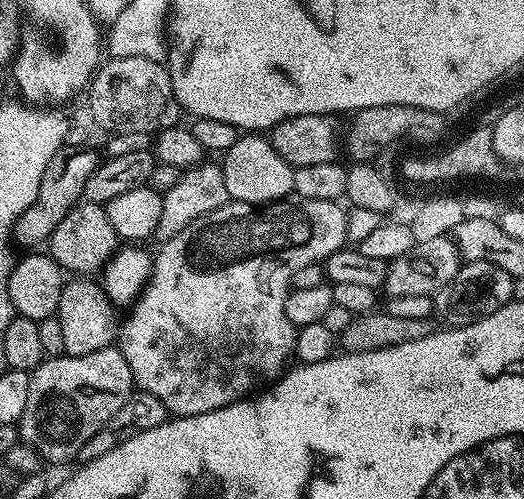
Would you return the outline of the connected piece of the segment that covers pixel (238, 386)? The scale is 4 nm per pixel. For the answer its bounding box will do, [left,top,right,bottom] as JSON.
[115,198,347,417]

